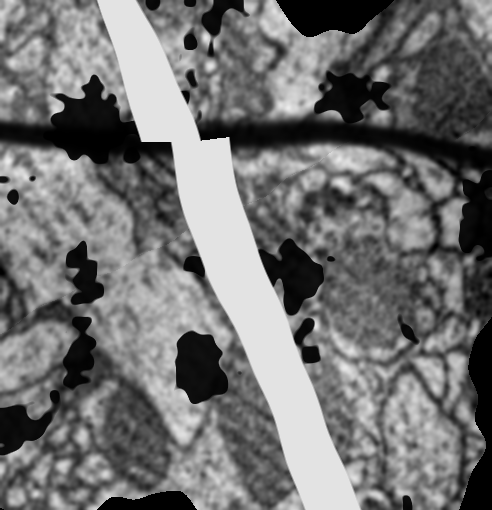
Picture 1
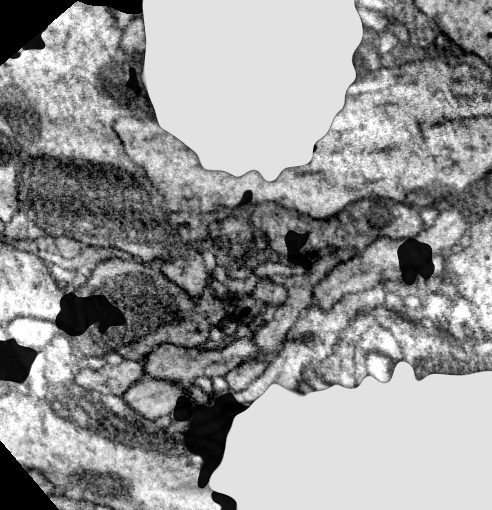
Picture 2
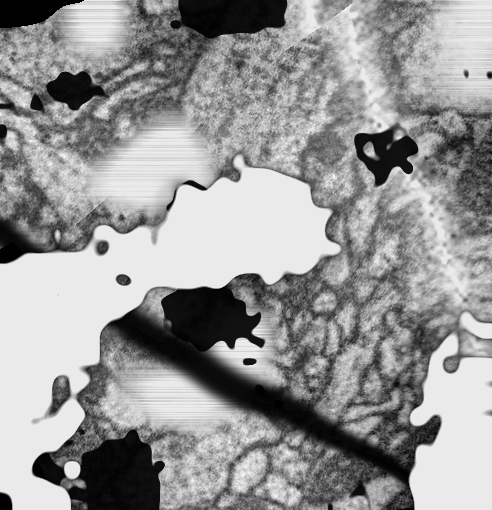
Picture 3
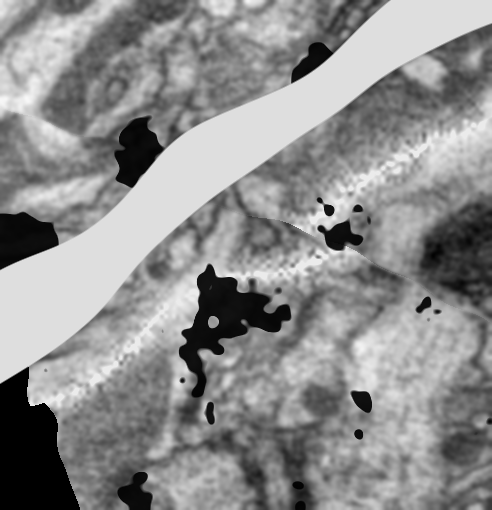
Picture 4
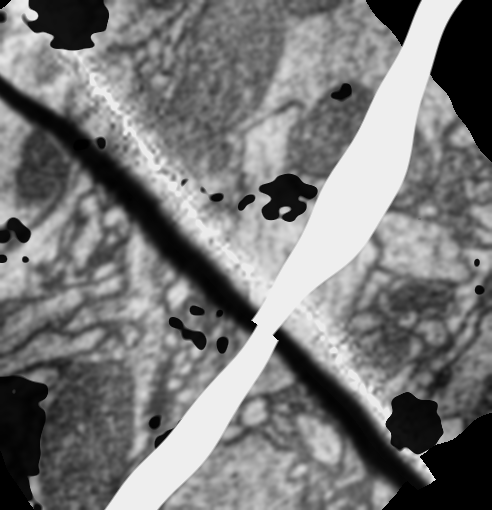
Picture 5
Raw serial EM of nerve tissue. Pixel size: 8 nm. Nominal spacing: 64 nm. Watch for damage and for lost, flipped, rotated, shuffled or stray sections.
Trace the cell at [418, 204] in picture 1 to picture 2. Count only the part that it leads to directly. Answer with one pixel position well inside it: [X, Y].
[168, 362]

